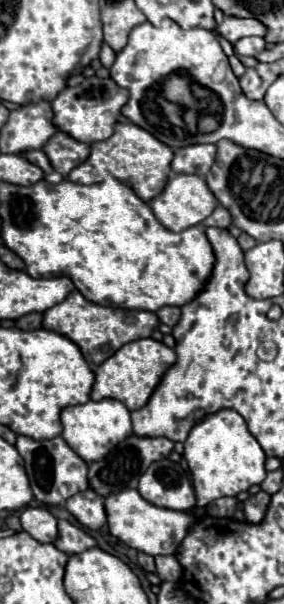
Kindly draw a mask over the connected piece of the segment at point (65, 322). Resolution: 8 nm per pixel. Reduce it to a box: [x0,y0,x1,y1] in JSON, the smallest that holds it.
[43,290,159,368]

